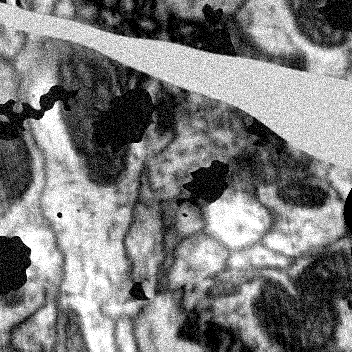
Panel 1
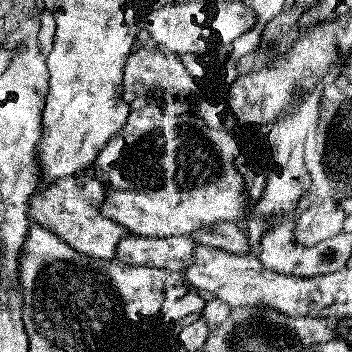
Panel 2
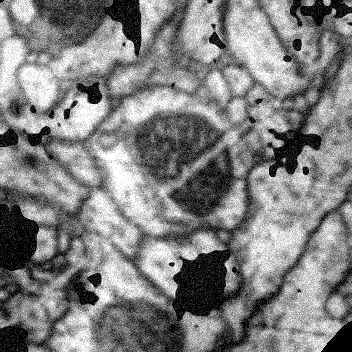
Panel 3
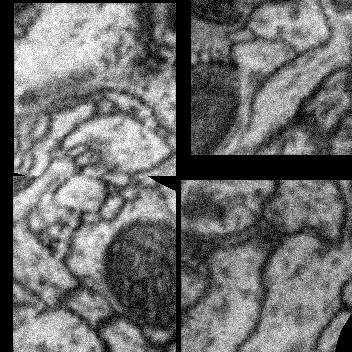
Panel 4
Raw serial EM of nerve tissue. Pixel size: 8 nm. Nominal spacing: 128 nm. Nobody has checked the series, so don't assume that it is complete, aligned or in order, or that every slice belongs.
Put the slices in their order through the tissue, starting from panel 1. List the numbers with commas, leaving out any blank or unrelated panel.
1, 4, 2, 3

